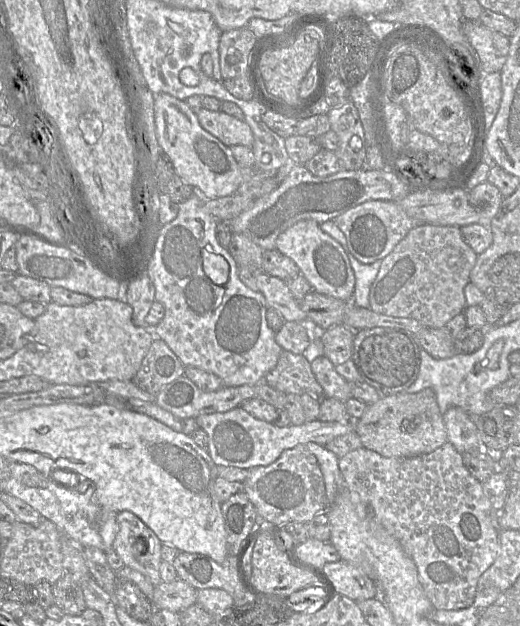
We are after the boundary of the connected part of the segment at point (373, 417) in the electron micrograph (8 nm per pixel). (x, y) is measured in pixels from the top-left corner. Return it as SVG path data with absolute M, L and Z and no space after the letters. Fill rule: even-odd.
M431 388L413 394L400 392L384 396L367 405L363 415L354 420L354 430L364 448L384 457L425 455L448 441L443 415L439 410L436 394Z

